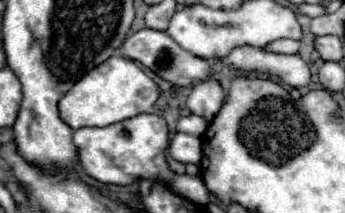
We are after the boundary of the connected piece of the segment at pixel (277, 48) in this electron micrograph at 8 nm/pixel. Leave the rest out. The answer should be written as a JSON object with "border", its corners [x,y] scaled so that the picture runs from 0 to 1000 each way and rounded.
{"border":[[[800,188],[800,197],[777,207],[771,235],[806,244],[806,254],[864,254],[870,244],[870,197],[858,197],[858,188]]]}

